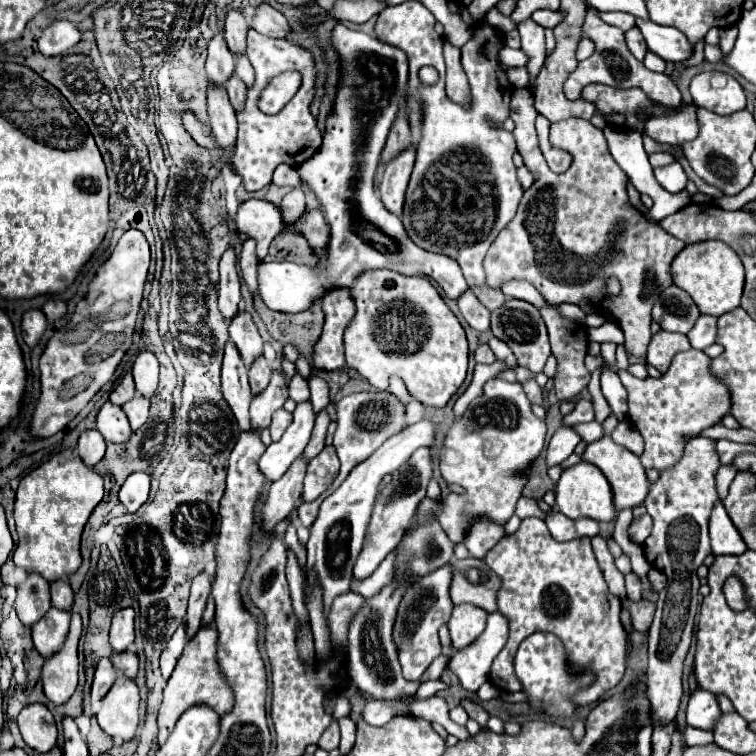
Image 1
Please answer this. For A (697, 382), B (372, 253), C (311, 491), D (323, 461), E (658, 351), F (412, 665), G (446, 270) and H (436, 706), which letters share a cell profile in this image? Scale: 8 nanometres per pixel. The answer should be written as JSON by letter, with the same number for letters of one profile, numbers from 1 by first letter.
{"A":1,"B":2,"C":3,"D":3,"E":4,"F":5,"G":2,"H":6}

